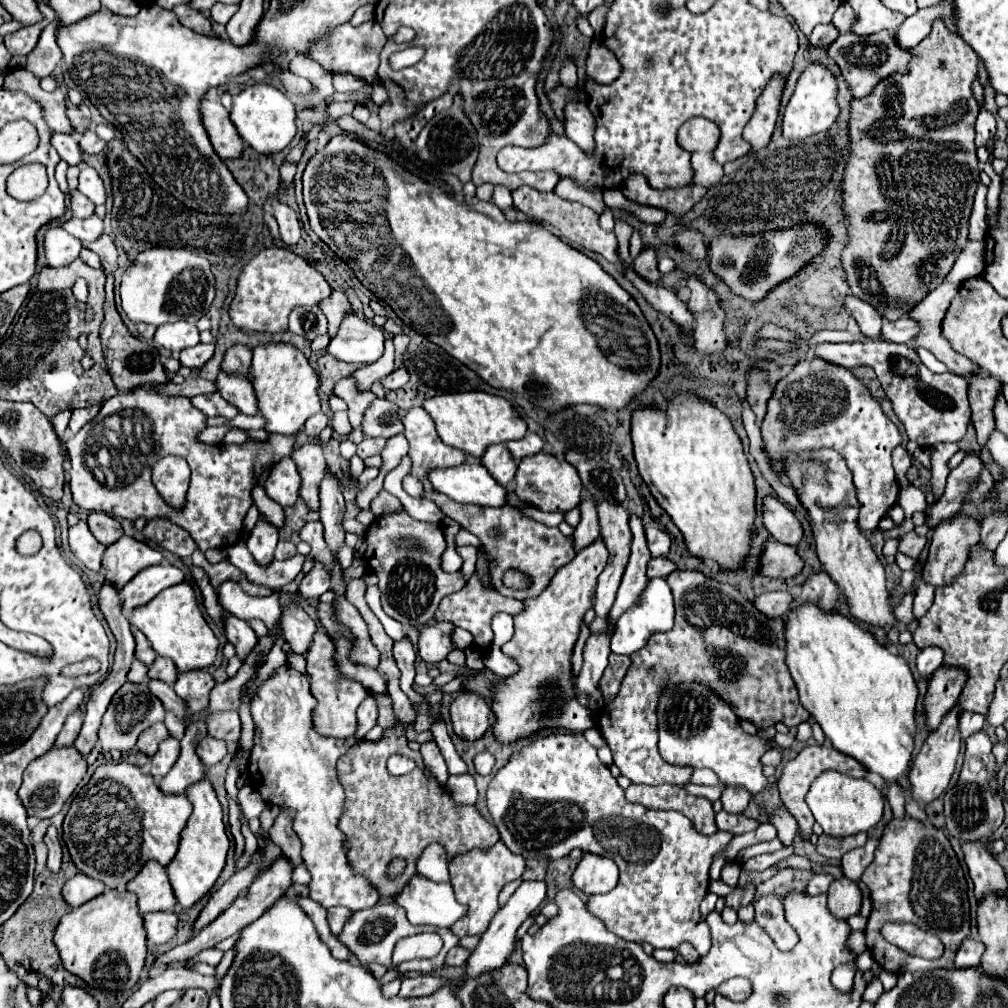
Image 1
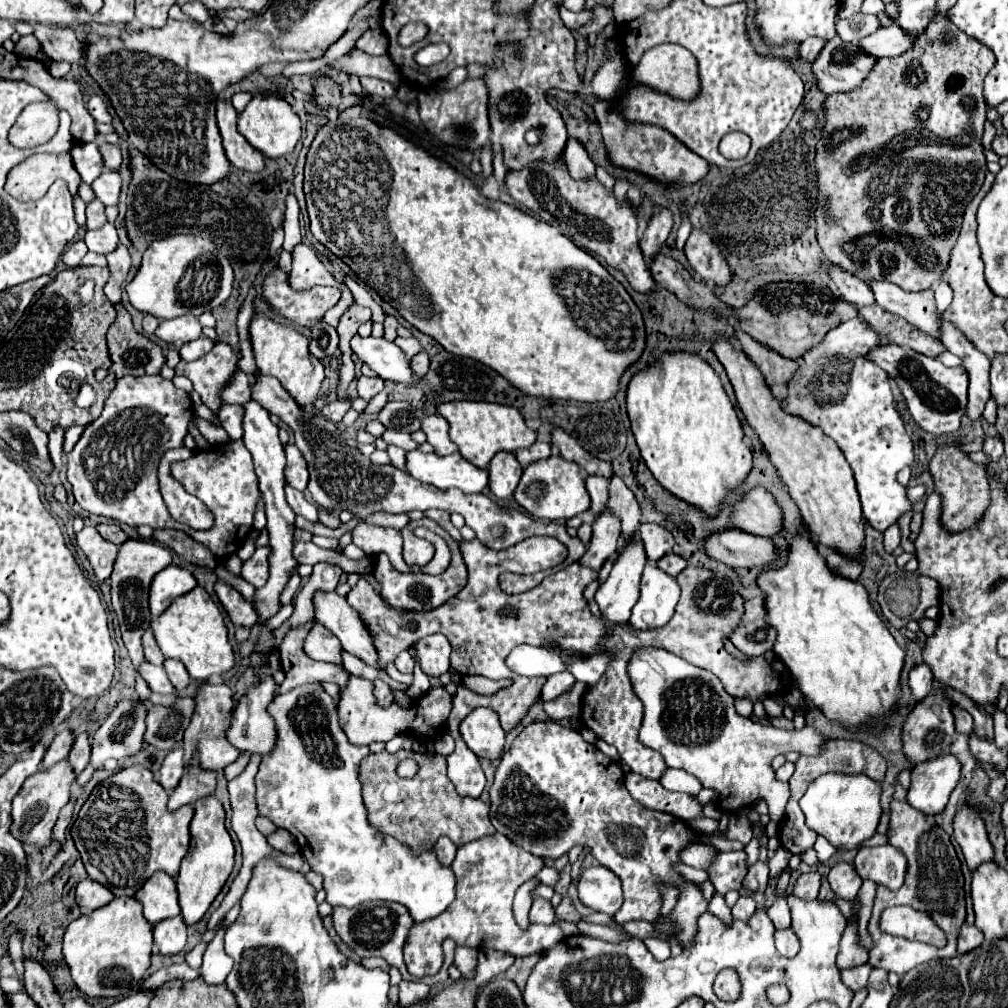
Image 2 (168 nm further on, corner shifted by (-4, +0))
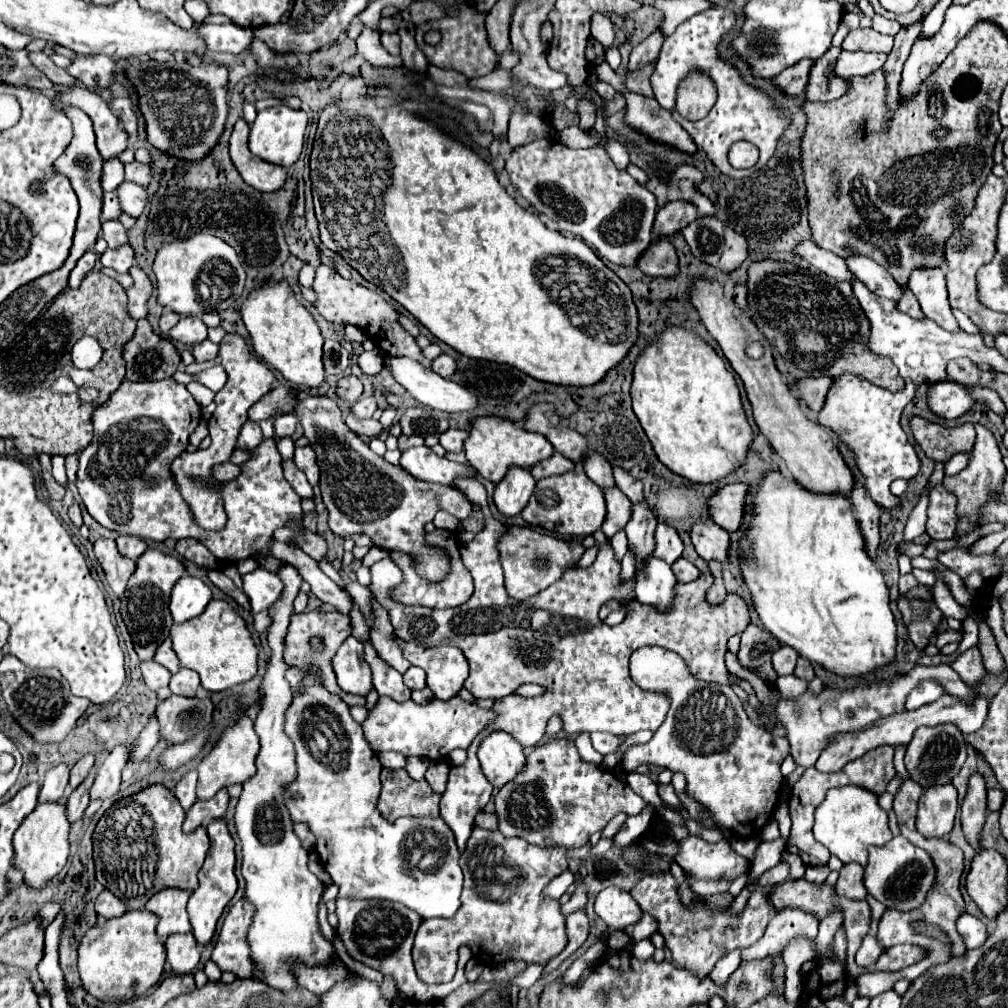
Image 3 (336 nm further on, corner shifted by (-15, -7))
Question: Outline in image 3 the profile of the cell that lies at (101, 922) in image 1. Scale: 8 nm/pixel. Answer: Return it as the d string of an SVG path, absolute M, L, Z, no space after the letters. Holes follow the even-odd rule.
M127 910L123 916L95 924L79 946L79 974L83 988L101 1002L121 1002L143 996L163 974L165 948L155 934L157 916L147 910Z

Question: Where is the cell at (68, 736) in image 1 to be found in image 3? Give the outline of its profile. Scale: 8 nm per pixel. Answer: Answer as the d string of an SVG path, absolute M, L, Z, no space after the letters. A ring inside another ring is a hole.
M55 766L45 774L45 782L39 790L39 804L59 802L69 782L69 766Z

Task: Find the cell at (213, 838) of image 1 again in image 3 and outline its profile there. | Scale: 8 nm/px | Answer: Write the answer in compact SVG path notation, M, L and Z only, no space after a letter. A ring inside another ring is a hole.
M225 820L211 822L207 826L207 832L211 838L209 858L205 860L203 868L199 870L199 888L191 894L191 898L187 902L187 912L189 912L189 922L193 926L193 936L201 946L207 946L211 942L215 928L217 928L217 920L237 890L237 878L233 872L235 870L235 844L233 844L233 838L229 836Z

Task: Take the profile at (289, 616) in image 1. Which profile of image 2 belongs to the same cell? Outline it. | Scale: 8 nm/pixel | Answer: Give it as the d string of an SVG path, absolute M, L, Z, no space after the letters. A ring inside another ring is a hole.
M314 623L310 633L306 635L304 651L308 657L316 661L330 661L336 665L342 663L342 657L340 657L342 645L340 641L336 641L336 635L332 635L322 623Z

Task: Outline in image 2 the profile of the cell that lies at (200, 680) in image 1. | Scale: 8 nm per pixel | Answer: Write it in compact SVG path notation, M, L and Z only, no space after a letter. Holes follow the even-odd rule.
M204 681L198 687L198 693L194 695L194 715L190 719L188 729L184 731L184 761L188 763L190 755L198 749L200 751L200 767L202 769L224 769L228 763L238 759L238 749L234 745L228 743L226 739L226 729L230 725L232 719L232 689L224 683L212 685L208 681Z

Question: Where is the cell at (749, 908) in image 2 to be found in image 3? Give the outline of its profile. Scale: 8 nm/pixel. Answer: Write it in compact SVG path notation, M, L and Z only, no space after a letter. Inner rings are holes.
M671 872L643 874L643 878L637 880L637 884L629 890L629 894L647 914L651 914L657 920L659 924L657 930L665 938L673 962L697 978L707 978L715 968L715 964L723 958L723 954L735 948L745 948L755 944L763 936L767 922L775 912L775 908L767 902L767 888L757 888L749 896L739 916L729 914L729 908L735 900L735 896L729 892L713 896L697 896L695 902L689 908L685 908L679 896L679 882L673 878Z

